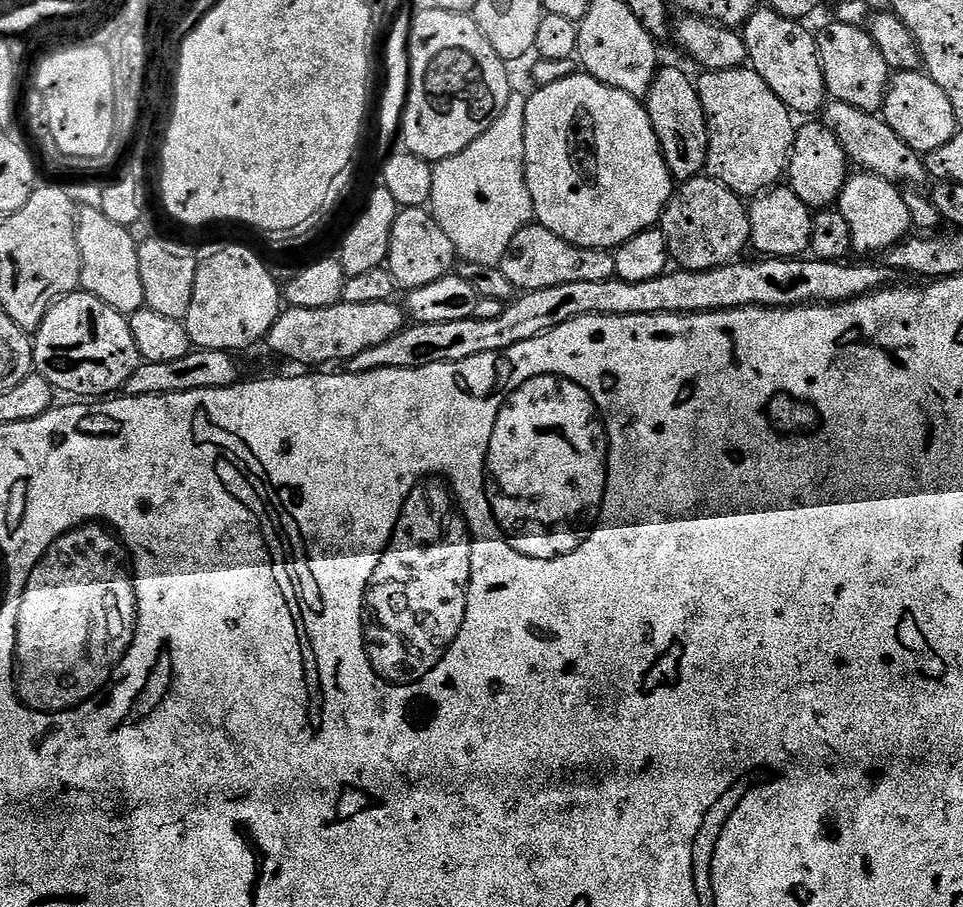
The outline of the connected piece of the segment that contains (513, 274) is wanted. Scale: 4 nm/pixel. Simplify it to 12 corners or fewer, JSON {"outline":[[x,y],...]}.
{"outline":[[533,222],[498,267],[526,293],[606,282],[615,251],[574,246]]}

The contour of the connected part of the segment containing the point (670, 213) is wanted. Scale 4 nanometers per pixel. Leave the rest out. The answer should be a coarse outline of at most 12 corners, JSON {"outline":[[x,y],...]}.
{"outline":[[707,174],[673,191],[658,225],[685,272],[749,247],[745,201]]}

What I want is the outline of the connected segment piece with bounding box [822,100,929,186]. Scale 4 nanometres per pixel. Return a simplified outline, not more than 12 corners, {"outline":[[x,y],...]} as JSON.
{"outline":[[832,100],[822,123],[849,161],[897,186],[929,179],[925,157],[879,115]]}

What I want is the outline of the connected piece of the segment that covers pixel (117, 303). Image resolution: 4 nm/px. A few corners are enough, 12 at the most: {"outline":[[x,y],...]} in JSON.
{"outline":[[81,207],[80,288],[126,317],[144,307],[127,227]]}

